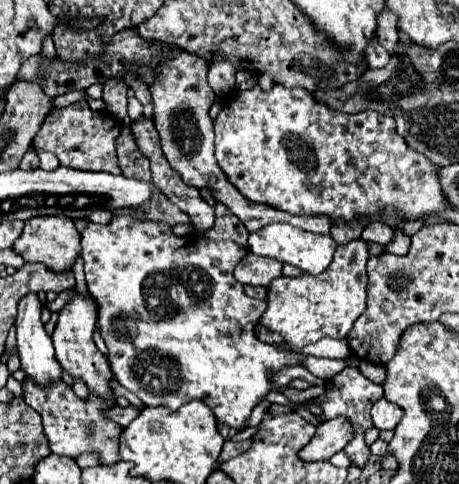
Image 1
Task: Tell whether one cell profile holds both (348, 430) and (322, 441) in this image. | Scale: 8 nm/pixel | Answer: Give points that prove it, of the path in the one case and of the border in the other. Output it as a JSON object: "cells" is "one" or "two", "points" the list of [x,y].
{"cells":"one","points":[[335,434]]}

